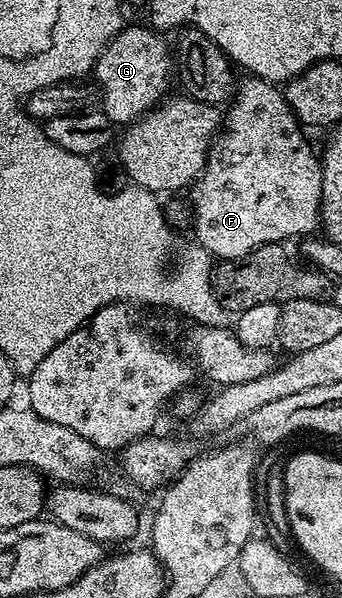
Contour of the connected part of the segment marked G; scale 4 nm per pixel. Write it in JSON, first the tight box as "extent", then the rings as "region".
{"extent":[94,24,174,124],"region":[[[128,24],[108,41],[106,48],[98,56],[94,67],[95,85],[102,99],[102,113],[113,124],[135,122],[169,93],[168,69],[174,66],[174,62],[170,57],[169,39],[167,42],[163,37],[167,38],[151,25]]]}

